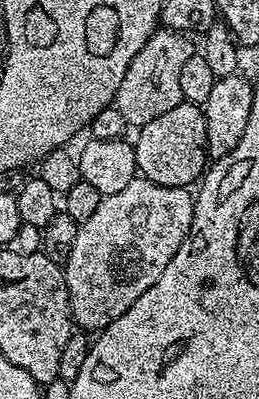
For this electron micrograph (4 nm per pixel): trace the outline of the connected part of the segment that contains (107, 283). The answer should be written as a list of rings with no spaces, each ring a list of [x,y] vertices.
[[[135,177],[132,181],[128,181],[128,185],[124,185],[124,189],[120,189],[120,193],[112,193],[102,197],[100,209],[96,209],[96,213],[92,213],[92,217],[88,217],[88,221],[78,225],[76,242],[72,244],[72,253],[67,257],[64,264],[66,288],[70,298],[70,312],[73,313],[74,322],[79,328],[85,329],[90,333],[101,331],[103,327],[108,326],[111,319],[120,317],[120,313],[127,311],[132,305],[132,301],[136,301],[136,297],[140,297],[140,293],[152,289],[152,285],[156,285],[156,281],[160,281],[160,273],[164,273],[164,269],[168,266],[168,261],[172,261],[172,257],[176,257],[176,249],[180,249],[180,245],[186,239],[186,234],[190,232],[192,217],[194,216],[194,200],[195,196],[187,188],[156,185],[152,181],[141,177]]]

